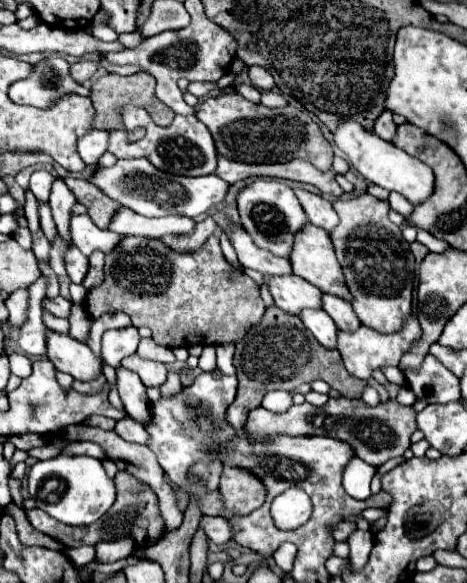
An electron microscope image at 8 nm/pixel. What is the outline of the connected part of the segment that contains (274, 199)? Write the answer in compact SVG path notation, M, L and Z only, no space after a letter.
M257 178L253 184L249 184L247 188L241 190L237 204L239 204L241 226L245 232L251 234L255 246L269 250L275 256L289 258L289 254L293 250L295 232L299 232L301 226L307 224L305 212L301 210L301 204L297 202L295 192L285 182L271 180L271 178Z

